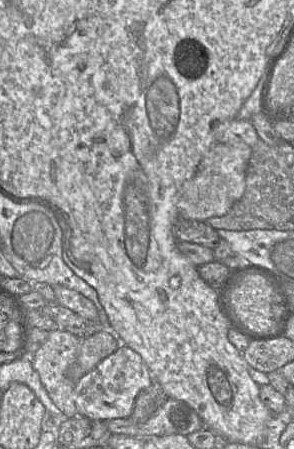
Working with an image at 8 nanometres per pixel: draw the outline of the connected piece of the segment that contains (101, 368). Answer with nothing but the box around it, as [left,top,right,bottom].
[74,344,152,420]

